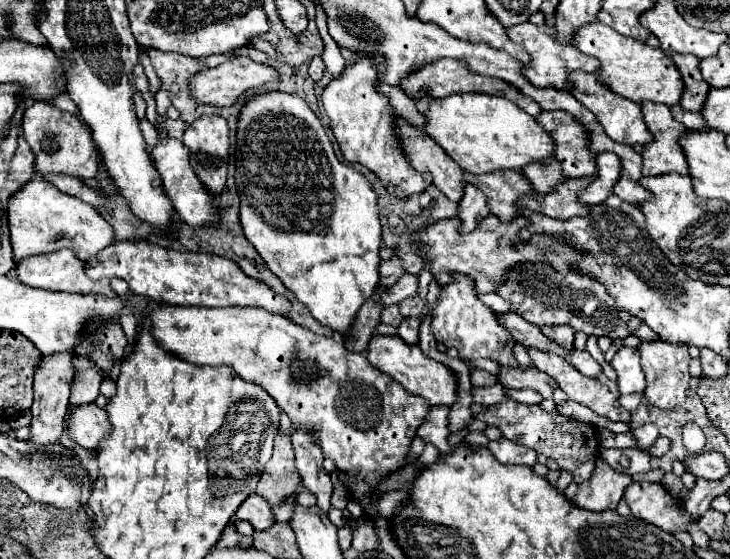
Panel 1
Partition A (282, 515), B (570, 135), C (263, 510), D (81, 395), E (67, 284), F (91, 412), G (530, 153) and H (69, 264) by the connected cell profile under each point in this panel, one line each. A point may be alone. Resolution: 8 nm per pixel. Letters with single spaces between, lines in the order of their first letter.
A
B
C
D
E H
F
G

